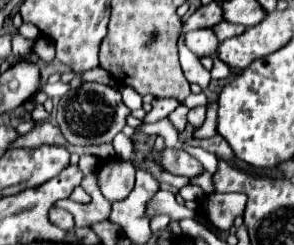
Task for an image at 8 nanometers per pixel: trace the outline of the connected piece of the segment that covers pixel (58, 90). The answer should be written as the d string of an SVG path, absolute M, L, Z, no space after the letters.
M61 81L52 85L46 84L43 88L43 92L45 92L50 98L61 97L68 90L70 90L69 84L63 83Z

